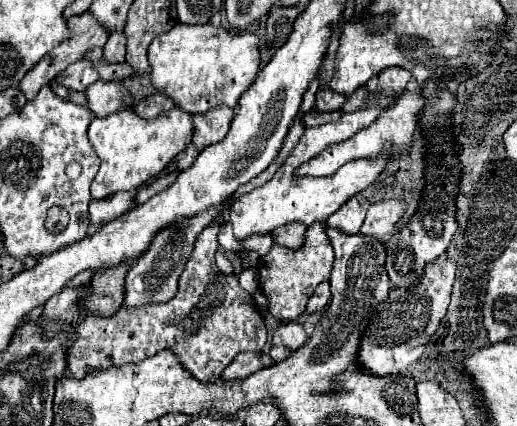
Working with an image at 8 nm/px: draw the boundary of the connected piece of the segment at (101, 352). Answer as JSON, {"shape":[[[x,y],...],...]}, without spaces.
{"shape":[[[206,226],[202,234],[196,238],[194,250],[186,262],[184,272],[178,280],[178,292],[172,300],[164,304],[144,306],[144,308],[120,308],[114,316],[102,318],[98,314],[86,314],[78,322],[66,322],[66,320],[48,320],[44,326],[44,336],[54,338],[60,334],[70,336],[70,346],[66,350],[66,370],[74,378],[84,378],[92,370],[104,370],[110,366],[124,366],[132,362],[140,362],[148,356],[154,356],[160,350],[172,350],[184,364],[184,368],[196,376],[200,382],[216,382],[222,376],[222,370],[236,358],[236,354],[252,350],[262,352],[268,330],[264,324],[264,318],[260,316],[260,310],[254,302],[254,298],[240,286],[238,278],[234,274],[224,276],[216,264],[214,264],[214,252],[218,250],[218,228]]]}

